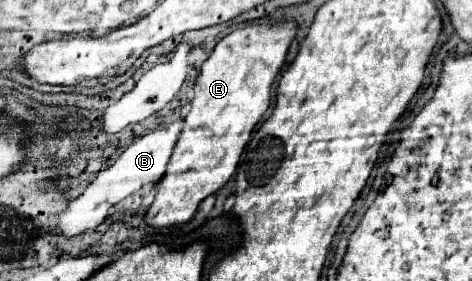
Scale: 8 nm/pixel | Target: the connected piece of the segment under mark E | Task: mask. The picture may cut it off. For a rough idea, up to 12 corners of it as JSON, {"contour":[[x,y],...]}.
{"contour":[[245,25],[195,81],[147,225],[233,177],[297,25]]}

